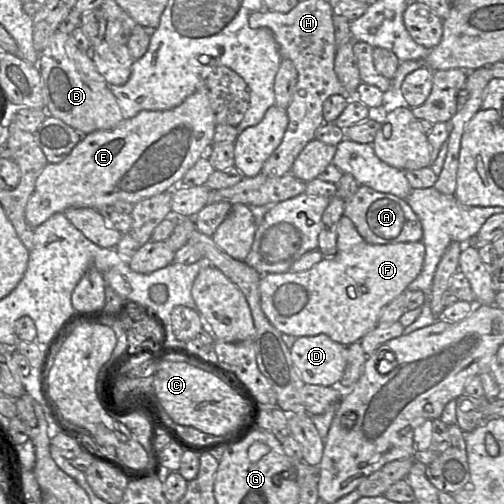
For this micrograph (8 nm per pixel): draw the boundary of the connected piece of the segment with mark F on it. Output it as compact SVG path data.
M346 216L337 225L337 254L302 272L270 273L261 277L261 308L281 333L294 336L325 334L348 346L379 324L382 310L405 292L420 274L425 257L422 241L367 243Z

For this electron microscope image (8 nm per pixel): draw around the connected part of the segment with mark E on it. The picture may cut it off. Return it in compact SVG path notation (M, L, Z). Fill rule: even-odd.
M205 84L200 86L196 92L187 97L179 106L165 111L140 111L136 116L130 119L124 119L116 127L111 130L98 130L90 134L83 135L81 141L73 148L71 153L60 163L52 164L48 163L43 171L38 176L35 182L35 189L30 196L25 210L25 218L27 223L36 228L45 221L47 221L52 215L59 212L64 212L68 208L102 208L113 205L119 201L125 201L132 204L136 204L143 199L155 196L162 192L172 190L174 187L178 187L181 179L185 173L195 165L195 163L204 156L212 146L212 140L215 133L217 124L215 116L210 106L208 90Z

